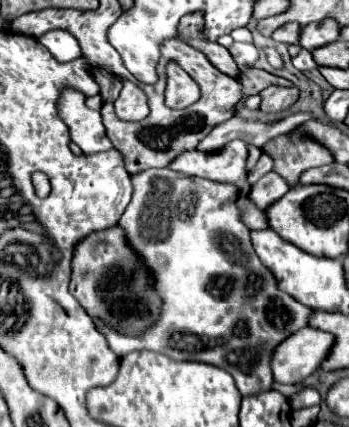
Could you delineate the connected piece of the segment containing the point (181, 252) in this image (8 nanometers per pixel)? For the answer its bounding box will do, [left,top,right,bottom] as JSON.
[119,168,313,396]

